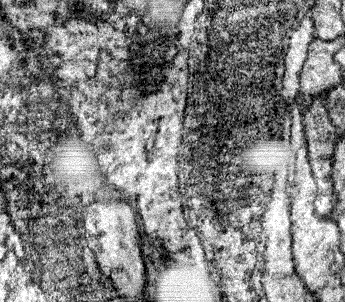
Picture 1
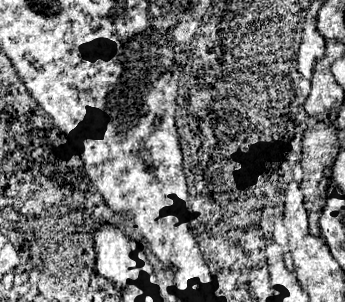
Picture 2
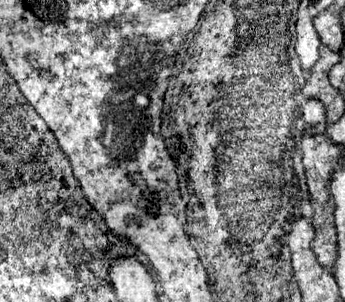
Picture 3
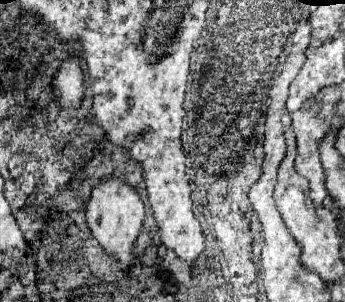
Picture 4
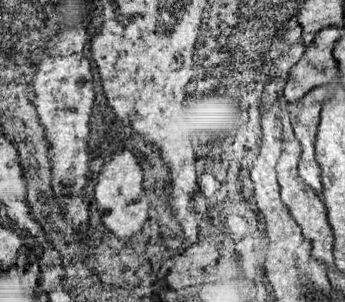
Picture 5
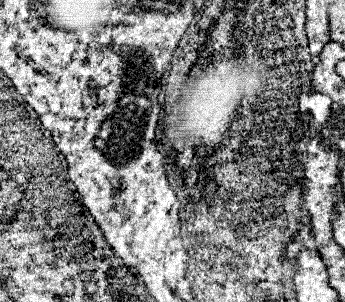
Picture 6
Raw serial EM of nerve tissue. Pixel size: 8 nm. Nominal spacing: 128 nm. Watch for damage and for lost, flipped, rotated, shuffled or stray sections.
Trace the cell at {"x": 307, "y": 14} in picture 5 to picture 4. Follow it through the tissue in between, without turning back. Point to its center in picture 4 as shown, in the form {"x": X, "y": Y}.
{"x": 331, "y": 22}

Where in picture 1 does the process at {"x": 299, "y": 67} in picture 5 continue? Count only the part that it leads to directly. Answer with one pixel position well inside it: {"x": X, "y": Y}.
{"x": 321, "y": 75}

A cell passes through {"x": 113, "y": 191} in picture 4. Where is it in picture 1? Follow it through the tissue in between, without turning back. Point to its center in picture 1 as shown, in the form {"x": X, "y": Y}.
{"x": 109, "y": 226}

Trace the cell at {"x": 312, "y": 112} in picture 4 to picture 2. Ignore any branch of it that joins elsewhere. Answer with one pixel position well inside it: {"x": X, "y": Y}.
{"x": 323, "y": 146}

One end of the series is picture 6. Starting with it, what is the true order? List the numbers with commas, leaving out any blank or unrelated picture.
6, 3, 2, 1, 4, 5

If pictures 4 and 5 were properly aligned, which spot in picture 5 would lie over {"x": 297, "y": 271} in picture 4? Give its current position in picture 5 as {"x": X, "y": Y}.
{"x": 296, "y": 270}

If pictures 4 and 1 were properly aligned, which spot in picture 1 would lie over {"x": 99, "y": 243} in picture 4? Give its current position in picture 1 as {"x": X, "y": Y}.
{"x": 98, "y": 243}

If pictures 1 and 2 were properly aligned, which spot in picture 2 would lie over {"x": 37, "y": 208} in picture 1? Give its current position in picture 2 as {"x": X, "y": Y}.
{"x": 37, "y": 211}

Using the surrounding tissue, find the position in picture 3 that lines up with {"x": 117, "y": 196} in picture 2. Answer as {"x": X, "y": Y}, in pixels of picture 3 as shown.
{"x": 118, "y": 197}

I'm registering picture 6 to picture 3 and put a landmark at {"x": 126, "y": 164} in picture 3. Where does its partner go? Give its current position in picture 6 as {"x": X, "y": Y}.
{"x": 125, "y": 164}

